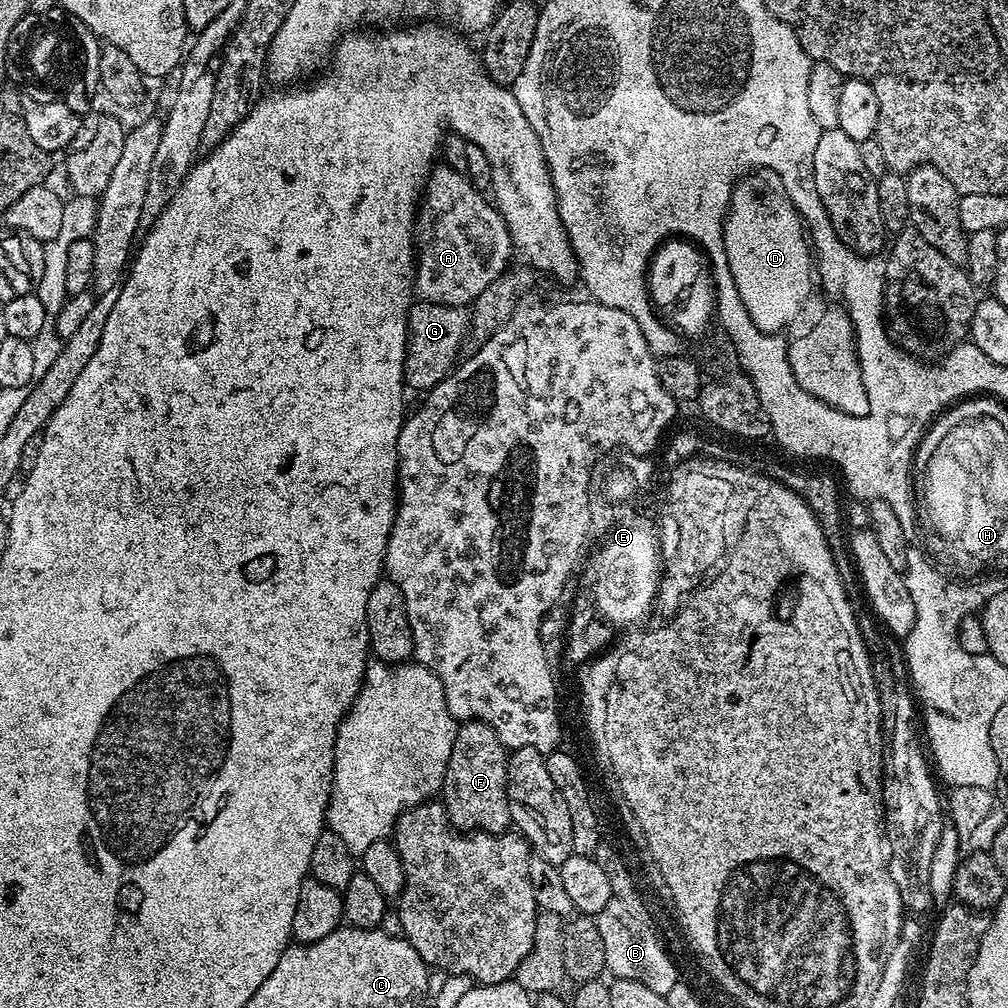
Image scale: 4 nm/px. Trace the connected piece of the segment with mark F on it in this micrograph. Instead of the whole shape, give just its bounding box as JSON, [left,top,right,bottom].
[442,720,513,834]

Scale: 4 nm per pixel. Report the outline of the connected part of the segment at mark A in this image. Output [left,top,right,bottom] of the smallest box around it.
[414,167,512,305]

